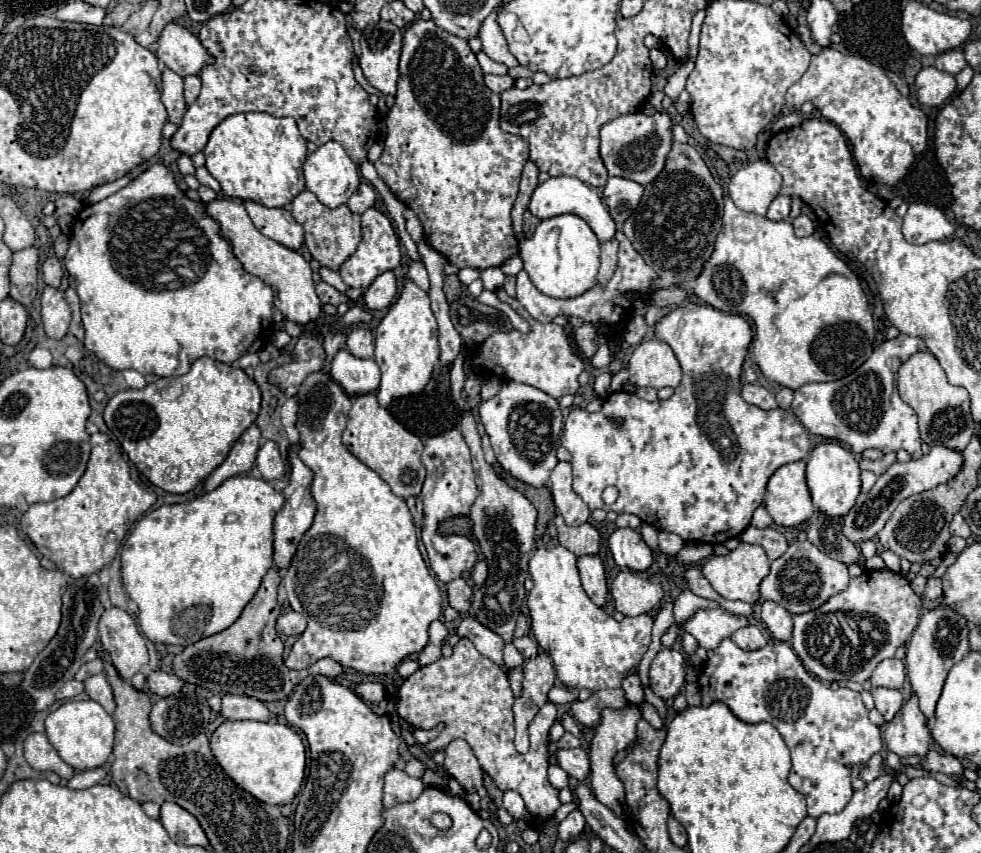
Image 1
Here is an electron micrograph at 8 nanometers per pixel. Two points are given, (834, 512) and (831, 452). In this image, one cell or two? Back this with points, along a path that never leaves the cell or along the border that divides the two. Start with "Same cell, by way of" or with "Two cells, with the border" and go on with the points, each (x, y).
Same cell, by way of (833, 485)

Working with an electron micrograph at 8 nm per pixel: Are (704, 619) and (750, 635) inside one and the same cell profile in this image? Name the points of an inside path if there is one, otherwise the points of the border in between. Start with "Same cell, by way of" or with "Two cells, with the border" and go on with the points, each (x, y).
Two cells, with the border (731, 639), (731, 636), (737, 630), (745, 628), (745, 626), (750, 626), (752, 623)

